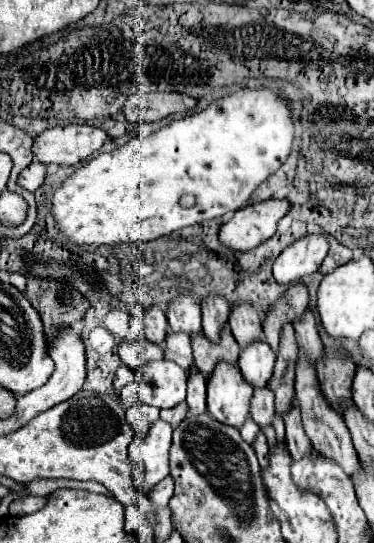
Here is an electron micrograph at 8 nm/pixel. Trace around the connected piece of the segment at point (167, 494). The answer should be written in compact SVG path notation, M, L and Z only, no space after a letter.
M168 475L160 483L156 483L156 487L152 489L152 499L158 505L168 505L168 501L172 497L172 491L174 491L174 479Z

